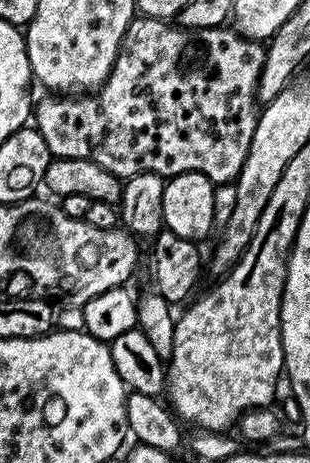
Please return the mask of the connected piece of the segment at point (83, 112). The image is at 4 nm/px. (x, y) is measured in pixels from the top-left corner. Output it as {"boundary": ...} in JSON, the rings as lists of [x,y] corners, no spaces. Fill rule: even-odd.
{"boundary":[[[135,16],[132,21],[128,24],[128,28],[124,32],[124,40],[120,44],[118,49],[118,55],[114,61],[114,67],[112,72],[106,77],[105,82],[98,87],[96,92],[87,93],[85,96],[46,96],[50,98],[37,99],[36,105],[32,110],[32,122],[33,125],[40,132],[40,136],[44,136],[44,144],[48,144],[51,155],[54,158],[90,158],[96,164],[100,164],[100,168],[104,168],[108,172],[118,175],[119,179],[125,180],[131,178],[133,174],[160,174],[163,176],[173,176],[175,174],[182,174],[185,171],[198,171],[202,175],[208,176],[210,182],[214,185],[227,185],[233,183],[240,172],[240,168],[243,167],[244,160],[247,159],[248,148],[251,147],[252,136],[255,132],[256,124],[258,123],[258,115],[260,113],[260,106],[258,103],[258,82],[262,79],[262,69],[266,63],[266,46],[261,41],[246,38],[244,35],[238,33],[237,29],[229,28],[226,30],[225,25],[213,26],[212,28],[200,28],[199,30],[187,30],[185,26],[177,24],[171,24],[169,21],[160,18],[148,18],[145,16]]]}

